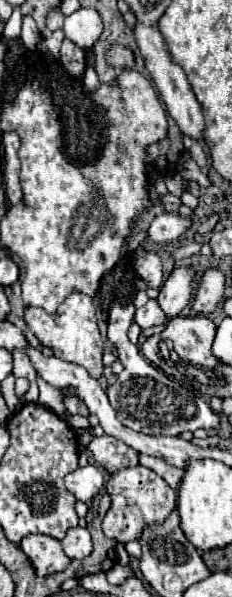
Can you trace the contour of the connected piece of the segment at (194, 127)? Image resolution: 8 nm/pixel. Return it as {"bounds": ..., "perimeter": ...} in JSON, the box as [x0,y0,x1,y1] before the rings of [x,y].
{"bounds":[135,23,205,141],"perimeter":[[[137,23],[137,29],[135,29],[135,39],[137,39],[137,45],[145,57],[145,65],[147,65],[147,71],[149,75],[153,77],[165,105],[167,105],[167,111],[169,115],[175,119],[175,123],[179,125],[179,129],[189,135],[191,139],[197,139],[197,141],[203,141],[203,129],[205,129],[205,119],[203,119],[203,111],[201,111],[201,105],[197,103],[197,97],[183,73],[181,67],[177,67],[177,63],[171,61],[171,55],[169,51],[165,49],[165,43],[163,43],[163,35],[159,31],[159,27],[145,27],[143,23]]]}

